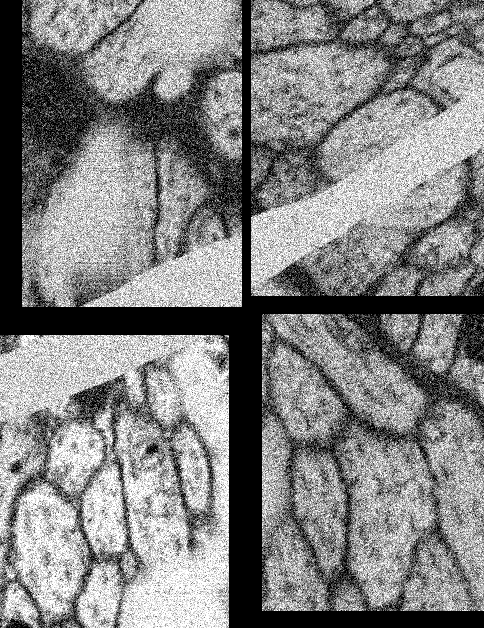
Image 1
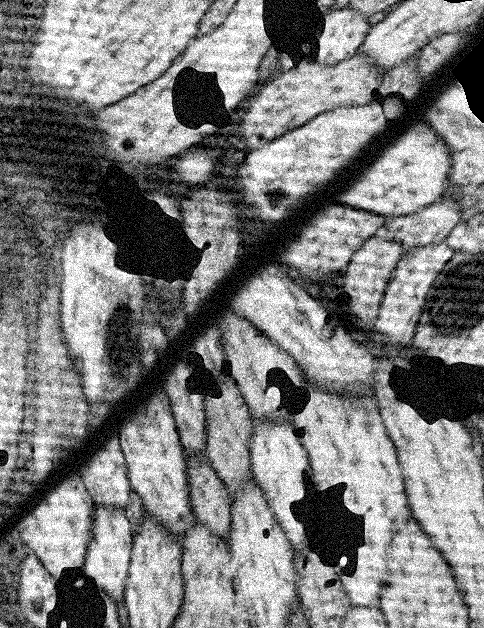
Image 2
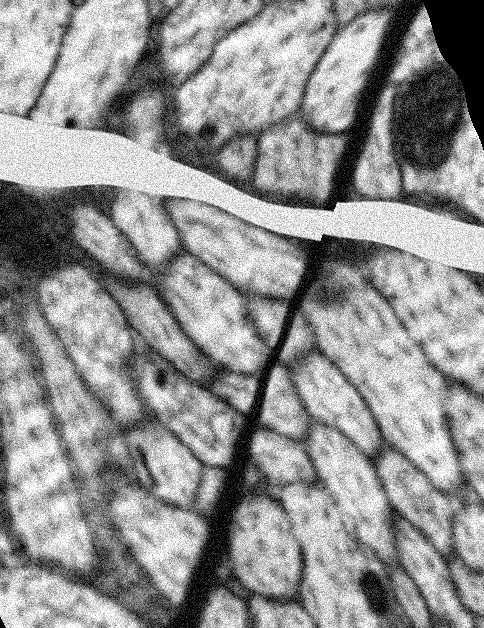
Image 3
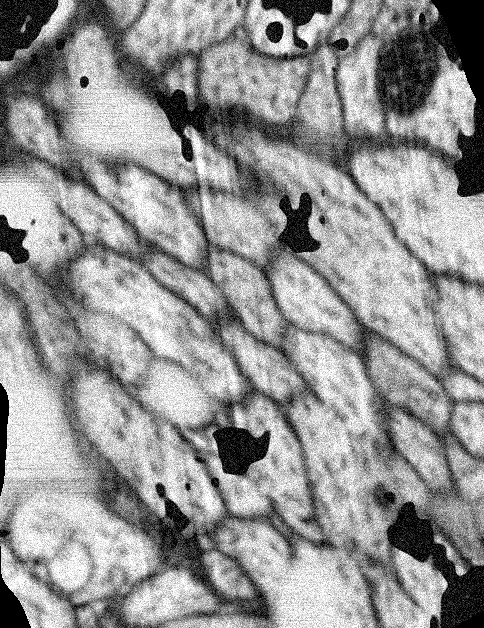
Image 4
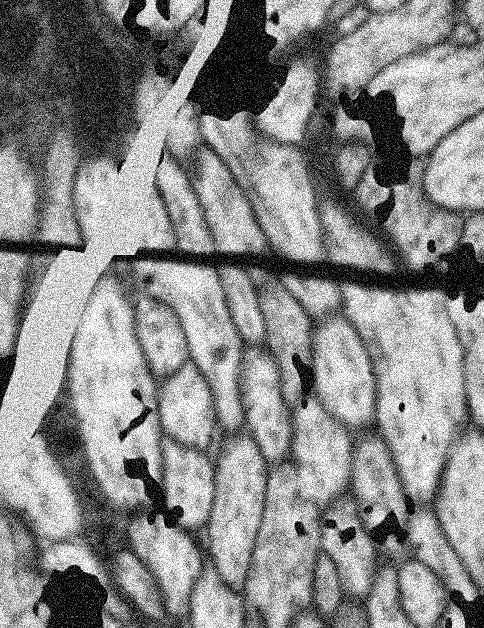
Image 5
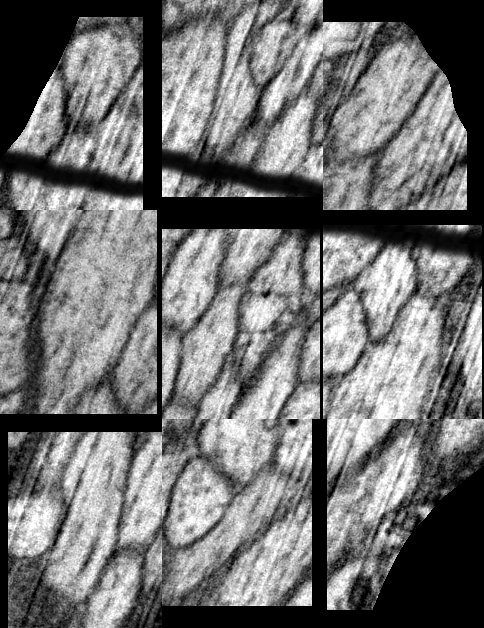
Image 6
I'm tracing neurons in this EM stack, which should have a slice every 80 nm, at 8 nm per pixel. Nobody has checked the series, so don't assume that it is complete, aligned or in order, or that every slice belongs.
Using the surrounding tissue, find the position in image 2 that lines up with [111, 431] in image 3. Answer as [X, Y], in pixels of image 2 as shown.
[79, 376]

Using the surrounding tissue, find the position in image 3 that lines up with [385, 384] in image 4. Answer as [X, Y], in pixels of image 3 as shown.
[377, 471]

